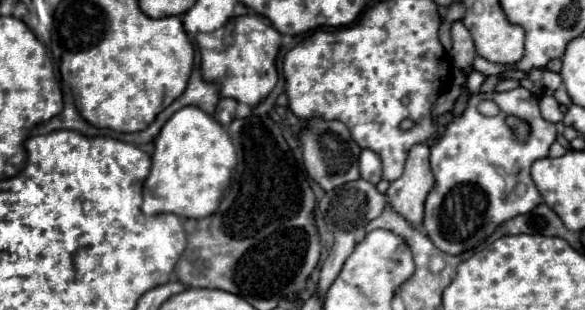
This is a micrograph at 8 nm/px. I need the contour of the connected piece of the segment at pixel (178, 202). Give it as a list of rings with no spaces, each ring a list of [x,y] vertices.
[[[199,107],[179,109],[155,139],[151,173],[143,183],[143,213],[175,213],[179,217],[203,219],[217,211],[223,191],[237,165],[235,147],[227,131]]]

